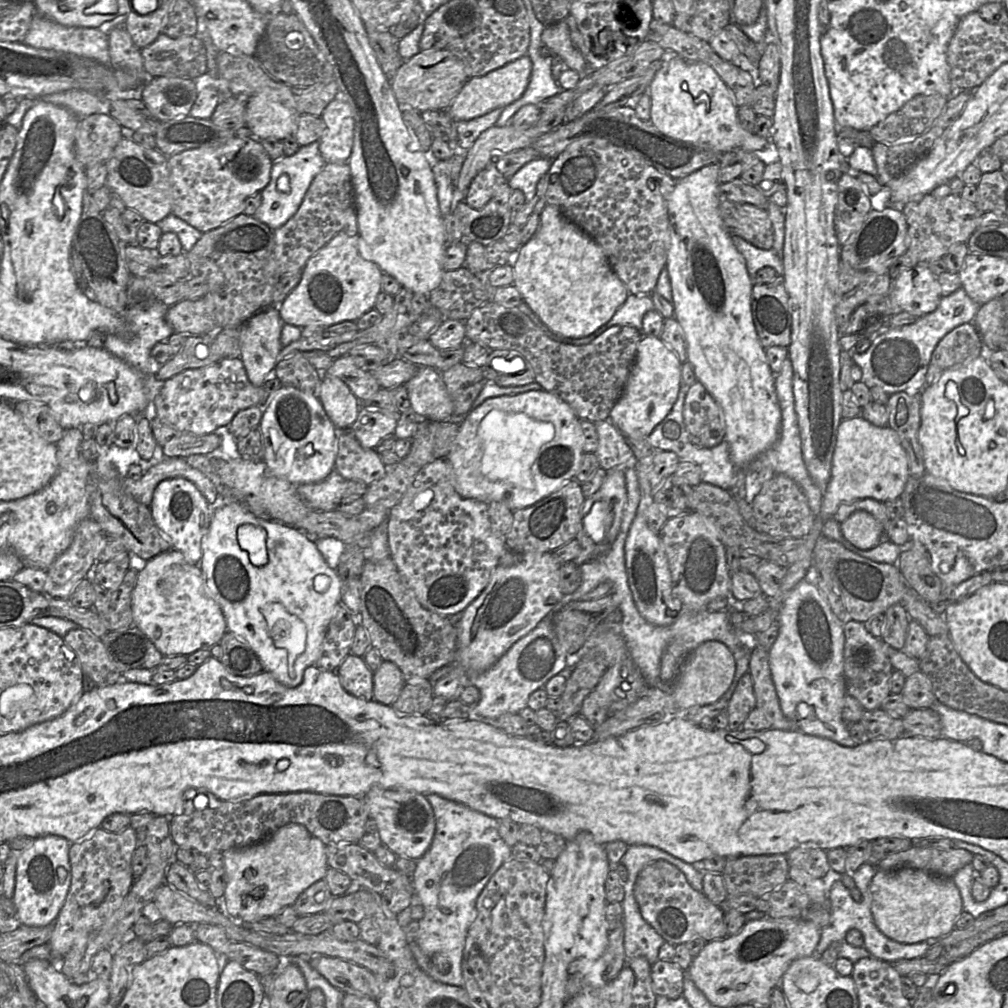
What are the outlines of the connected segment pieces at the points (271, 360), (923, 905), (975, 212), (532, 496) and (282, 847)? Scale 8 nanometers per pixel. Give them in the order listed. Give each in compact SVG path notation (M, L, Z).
M271 306L255 314L240 327L240 359L243 361L249 381L256 387L263 386L268 373L277 365L277 357L283 348L280 341L283 325L279 306Z
M876 868L870 885L871 912L875 925L888 938L906 944L924 942L929 938L942 938L955 929L955 922L963 912L960 892L952 878L945 878L913 868L884 871Z
M932 194L923 196L901 207L907 222L909 248L918 263L927 263L943 258L953 245L966 243L977 229L977 218L983 213L975 204L963 200L961 196L950 194L937 198Z
M545 390L503 395L485 400L471 409L447 456L452 466L452 484L464 498L486 503L503 502L513 511L532 506L575 479L584 453L581 419L560 397Z
M290 823L266 840L222 852L226 888L219 910L245 922L273 918L283 908L292 906L304 890L324 879L329 869L326 848L303 825Z

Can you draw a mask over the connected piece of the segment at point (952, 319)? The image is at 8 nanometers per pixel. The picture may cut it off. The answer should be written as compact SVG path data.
M961 287L940 299L938 307L918 318L914 323L891 328L872 340L864 353L854 353L852 361L862 371L862 381L867 387L881 387L888 395L897 392L920 393L926 387L926 373L931 355L939 341L955 327L972 323L979 309Z

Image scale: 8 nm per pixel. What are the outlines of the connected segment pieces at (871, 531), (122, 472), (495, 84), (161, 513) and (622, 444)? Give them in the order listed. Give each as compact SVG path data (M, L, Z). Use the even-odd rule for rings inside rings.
M864 510L849 515L841 523L841 532L847 541L861 550L875 547L885 537L881 523Z
M112 443L104 455L99 455L94 461L94 475L96 477L111 478L118 473L122 478L128 477L131 465L143 461L138 452L132 448L120 448Z
M525 55L484 76L468 79L447 110L455 121L465 121L482 116L498 107L505 108L523 95L529 84L531 72L531 59Z
M185 478L165 479L156 487L150 509L155 524L171 542L172 549L180 551L188 563L200 565L202 539L210 527L212 508L197 486Z
M609 421L593 422L598 433L598 447L594 452L600 467L611 471L624 466L635 466L634 453L626 442L626 437Z

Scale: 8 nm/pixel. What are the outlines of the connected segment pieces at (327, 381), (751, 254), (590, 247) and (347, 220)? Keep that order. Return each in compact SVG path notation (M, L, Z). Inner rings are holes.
M322 376L319 400L337 432L350 429L361 408L360 400L334 376Z
M732 236L732 241L738 252L744 257L746 269L752 278L763 267L772 267L777 275L783 275L781 257L771 249L761 249L747 242L740 236Z
M547 204L536 233L512 259L513 285L553 332L581 338L606 324L625 303L629 291L612 270L604 249L556 206Z
M348 162L327 163L312 181L298 211L273 231L275 275L280 279L287 273L302 270L307 261L339 232L358 234L354 188Z

